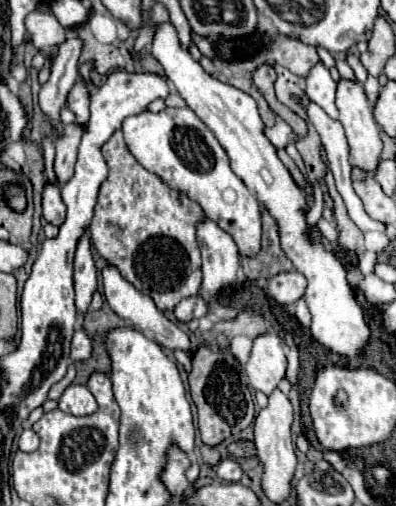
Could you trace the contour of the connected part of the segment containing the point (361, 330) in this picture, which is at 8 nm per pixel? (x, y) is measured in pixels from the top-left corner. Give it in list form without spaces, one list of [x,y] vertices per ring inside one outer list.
[[[159,23],[155,27],[153,41],[149,45],[151,55],[163,65],[167,79],[177,89],[177,93],[187,101],[187,105],[195,111],[195,115],[215,133],[223,149],[227,151],[231,159],[231,169],[243,179],[243,183],[257,193],[257,199],[265,209],[277,219],[279,231],[281,231],[281,247],[285,255],[293,261],[295,269],[301,271],[307,277],[307,289],[305,289],[305,301],[309,305],[309,311],[313,315],[311,321],[311,333],[313,337],[325,345],[327,349],[345,355],[355,357],[369,339],[369,327],[363,317],[363,309],[355,299],[353,287],[347,281],[345,267],[337,261],[337,257],[331,251],[325,251],[317,233],[317,227],[313,231],[315,241],[307,241],[305,233],[305,199],[301,189],[295,185],[293,177],[289,175],[287,167],[281,163],[281,159],[275,153],[275,147],[269,143],[269,139],[263,135],[263,121],[257,111],[257,103],[251,95],[245,91],[227,85],[201,67],[199,61],[195,61],[187,49],[181,47],[181,41],[177,37],[177,31],[171,23]]]

